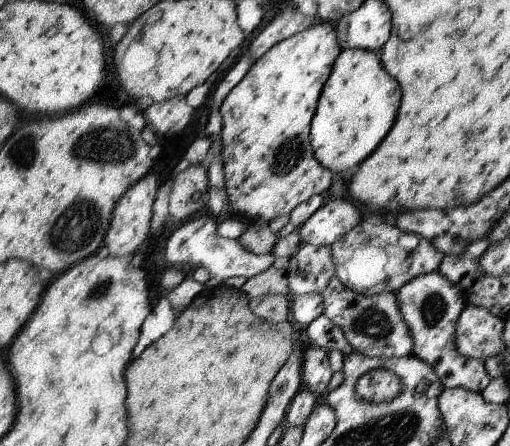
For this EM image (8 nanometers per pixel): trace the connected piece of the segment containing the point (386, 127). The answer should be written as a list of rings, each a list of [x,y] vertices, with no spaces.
[[[342,49],[338,57],[331,82],[327,82],[327,90],[322,90],[319,114],[314,114],[315,126],[310,126],[310,141],[311,146],[315,146],[315,158],[319,158],[327,170],[343,172],[361,165],[387,136],[397,116],[401,88],[372,51]]]

